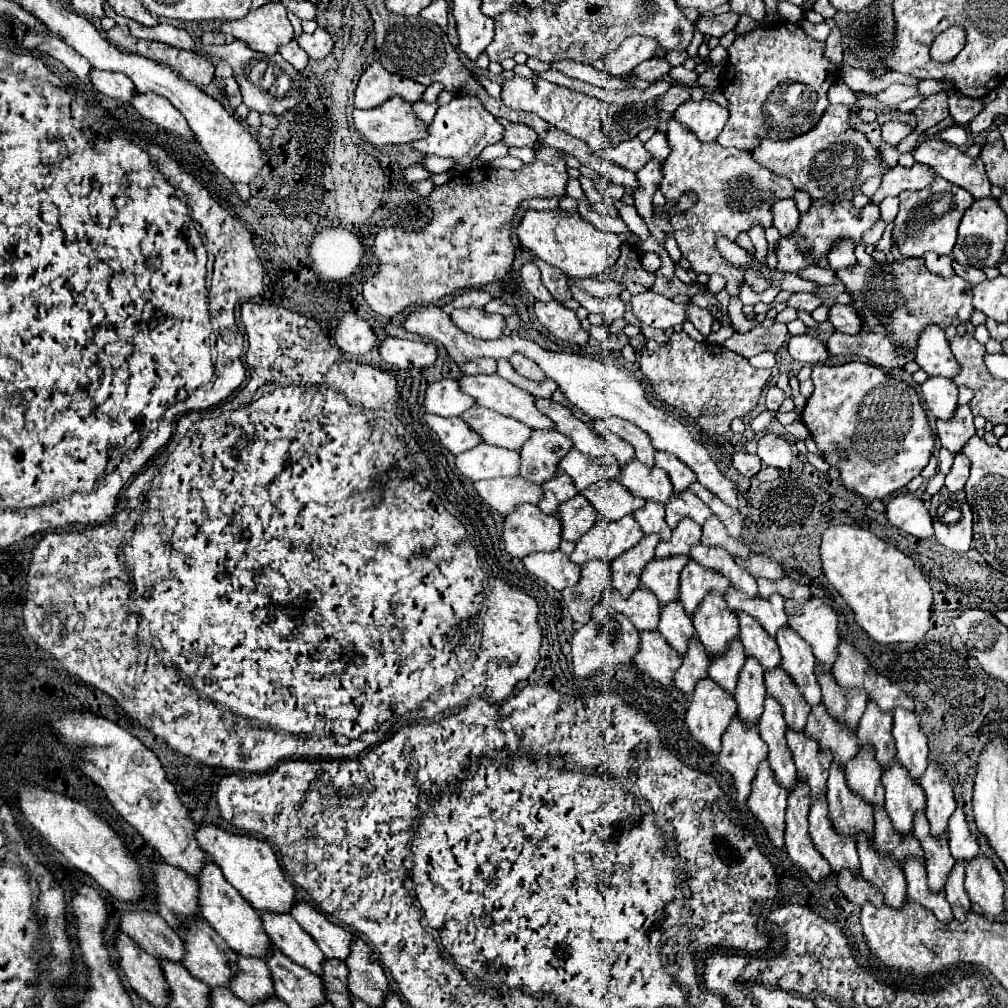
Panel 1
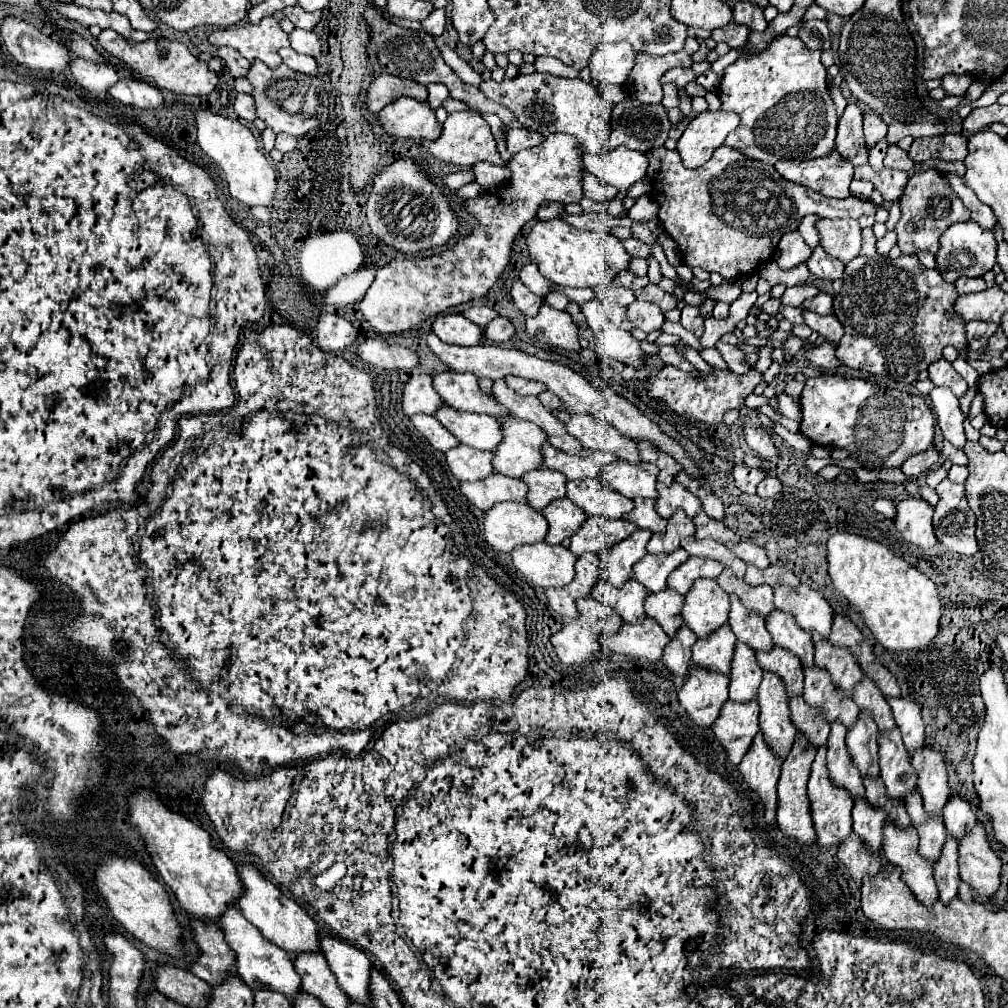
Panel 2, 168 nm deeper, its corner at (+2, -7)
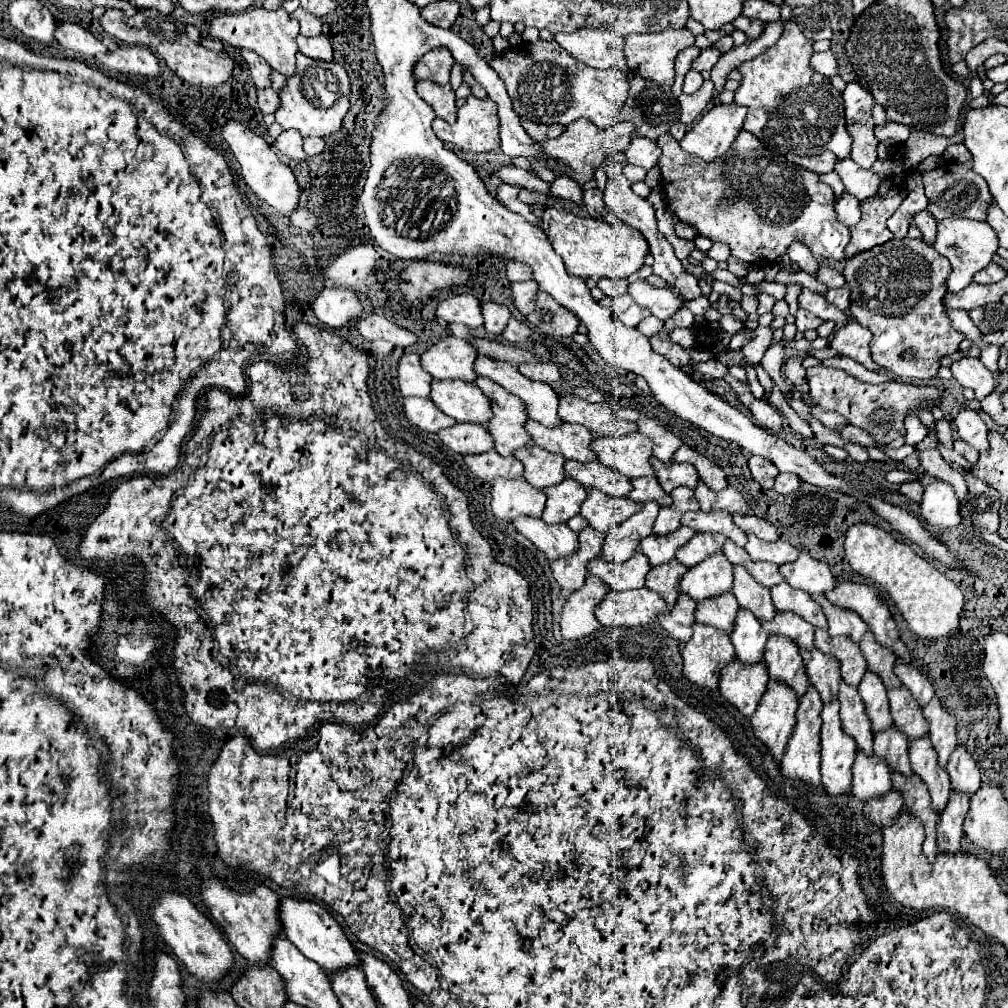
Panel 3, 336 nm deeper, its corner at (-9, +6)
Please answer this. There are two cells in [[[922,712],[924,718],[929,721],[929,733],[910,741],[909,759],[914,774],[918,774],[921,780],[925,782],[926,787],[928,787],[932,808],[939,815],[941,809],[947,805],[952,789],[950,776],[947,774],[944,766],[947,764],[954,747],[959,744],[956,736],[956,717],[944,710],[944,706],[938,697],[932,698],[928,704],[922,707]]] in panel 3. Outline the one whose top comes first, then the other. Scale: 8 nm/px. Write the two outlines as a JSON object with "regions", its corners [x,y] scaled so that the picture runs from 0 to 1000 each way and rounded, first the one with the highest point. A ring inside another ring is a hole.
{"regions":[[[[931,691],[925,692],[915,701],[915,706],[917,712],[922,715],[921,730],[931,748],[932,758],[937,761],[946,741],[951,738],[948,730],[948,711],[937,704]]],[[[921,728],[906,733],[902,738],[902,753],[907,768],[911,768],[923,786],[925,802],[934,807],[943,787],[942,770],[931,755],[931,748]]]]}

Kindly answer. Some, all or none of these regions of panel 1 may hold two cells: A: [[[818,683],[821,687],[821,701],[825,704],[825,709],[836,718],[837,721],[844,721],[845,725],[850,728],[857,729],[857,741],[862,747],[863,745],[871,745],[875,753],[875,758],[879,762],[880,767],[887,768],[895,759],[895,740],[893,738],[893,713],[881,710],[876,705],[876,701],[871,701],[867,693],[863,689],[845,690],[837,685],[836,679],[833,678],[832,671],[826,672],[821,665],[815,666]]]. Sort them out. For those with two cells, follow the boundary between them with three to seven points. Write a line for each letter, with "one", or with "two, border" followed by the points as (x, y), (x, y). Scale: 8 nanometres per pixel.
A: two, border (869, 700), (862, 714), (856, 727)

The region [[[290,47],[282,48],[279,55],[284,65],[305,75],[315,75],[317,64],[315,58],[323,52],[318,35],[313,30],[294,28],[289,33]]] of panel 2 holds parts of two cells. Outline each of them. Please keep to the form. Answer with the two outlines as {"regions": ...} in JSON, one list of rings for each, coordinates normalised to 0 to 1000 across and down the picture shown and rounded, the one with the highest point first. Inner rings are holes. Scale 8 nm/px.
{"regions":[[[[292,28],[292,31],[287,33],[287,39],[288,47],[294,53],[315,58],[320,52],[318,41],[311,30]]],[[[290,47],[278,49],[277,55],[281,63],[290,68],[290,70],[309,75],[313,74],[314,71],[313,58],[307,57],[307,55],[294,53]]]]}

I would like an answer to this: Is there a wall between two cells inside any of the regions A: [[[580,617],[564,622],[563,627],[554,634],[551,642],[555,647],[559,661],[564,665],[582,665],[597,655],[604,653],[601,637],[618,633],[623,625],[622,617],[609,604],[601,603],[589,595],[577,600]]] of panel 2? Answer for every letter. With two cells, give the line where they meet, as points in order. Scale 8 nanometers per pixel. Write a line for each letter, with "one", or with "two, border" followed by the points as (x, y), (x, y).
A: one

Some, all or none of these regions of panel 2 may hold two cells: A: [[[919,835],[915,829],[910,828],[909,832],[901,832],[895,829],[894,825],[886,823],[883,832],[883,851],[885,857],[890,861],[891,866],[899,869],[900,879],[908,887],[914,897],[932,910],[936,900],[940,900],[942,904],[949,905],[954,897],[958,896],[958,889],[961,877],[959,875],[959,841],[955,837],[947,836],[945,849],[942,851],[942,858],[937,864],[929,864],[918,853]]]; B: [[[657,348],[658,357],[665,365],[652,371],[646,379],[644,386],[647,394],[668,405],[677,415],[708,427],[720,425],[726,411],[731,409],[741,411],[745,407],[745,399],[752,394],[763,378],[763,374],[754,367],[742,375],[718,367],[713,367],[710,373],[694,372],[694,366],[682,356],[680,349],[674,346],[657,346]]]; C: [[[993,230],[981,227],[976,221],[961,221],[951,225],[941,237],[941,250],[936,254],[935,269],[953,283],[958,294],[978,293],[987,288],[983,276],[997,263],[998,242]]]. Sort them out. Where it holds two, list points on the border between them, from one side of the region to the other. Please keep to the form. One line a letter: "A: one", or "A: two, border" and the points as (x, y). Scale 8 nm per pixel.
A: two, border (932, 865), (933, 879), (937, 886), (939, 899)
B: two, border (665, 364), (672, 364), (682, 370), (693, 371)
C: two, border (982, 277), (962, 275), (953, 284)

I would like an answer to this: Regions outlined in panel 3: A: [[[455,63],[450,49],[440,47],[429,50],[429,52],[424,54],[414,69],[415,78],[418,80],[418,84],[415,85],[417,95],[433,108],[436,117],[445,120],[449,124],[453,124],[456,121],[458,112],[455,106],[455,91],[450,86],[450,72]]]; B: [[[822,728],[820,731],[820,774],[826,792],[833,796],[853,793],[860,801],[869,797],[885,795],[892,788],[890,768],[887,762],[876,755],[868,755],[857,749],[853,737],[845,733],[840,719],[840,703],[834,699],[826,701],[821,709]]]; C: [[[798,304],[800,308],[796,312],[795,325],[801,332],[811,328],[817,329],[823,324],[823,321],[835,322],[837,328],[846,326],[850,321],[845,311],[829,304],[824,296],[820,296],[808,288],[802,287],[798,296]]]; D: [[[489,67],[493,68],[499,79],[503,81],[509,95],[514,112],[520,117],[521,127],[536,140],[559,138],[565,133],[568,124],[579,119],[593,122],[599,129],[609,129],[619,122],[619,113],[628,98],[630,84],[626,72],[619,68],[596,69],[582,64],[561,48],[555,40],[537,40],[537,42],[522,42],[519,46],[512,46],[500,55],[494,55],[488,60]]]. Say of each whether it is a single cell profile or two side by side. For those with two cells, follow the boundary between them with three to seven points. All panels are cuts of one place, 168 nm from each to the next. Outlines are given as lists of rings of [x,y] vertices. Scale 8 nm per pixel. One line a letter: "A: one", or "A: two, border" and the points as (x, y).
A: two, border (418, 81), (420, 79), (428, 79), (439, 84), (449, 84)
B: two, border (858, 749), (853, 756), (850, 768), (851, 791)
C: two, border (800, 307), (807, 309), (824, 320)
D: two, border (520, 119), (526, 118), (545, 124), (562, 124), (565, 127)

